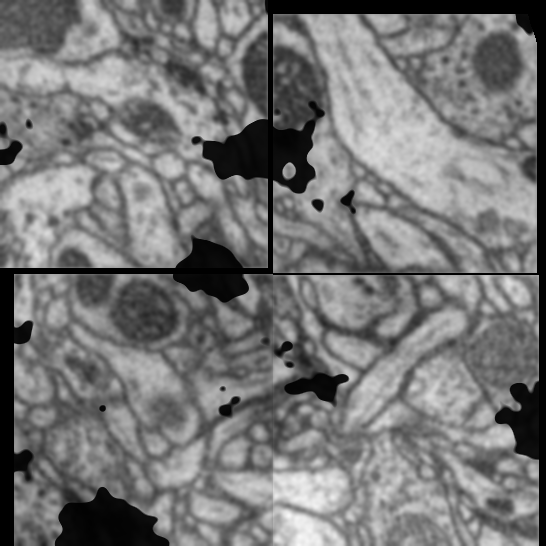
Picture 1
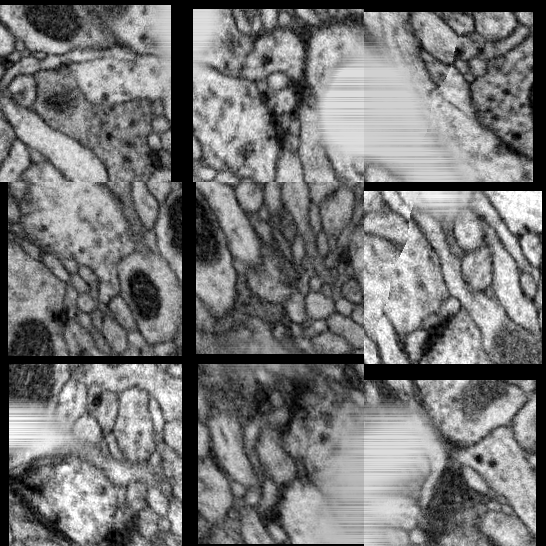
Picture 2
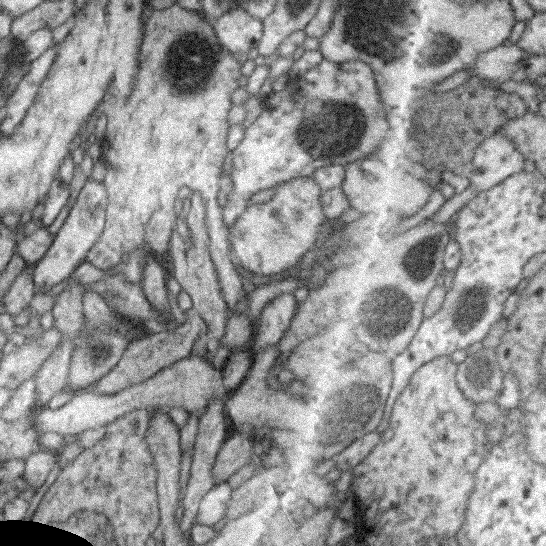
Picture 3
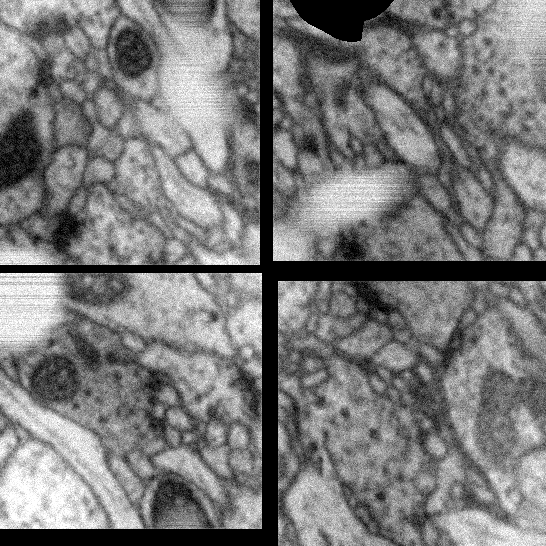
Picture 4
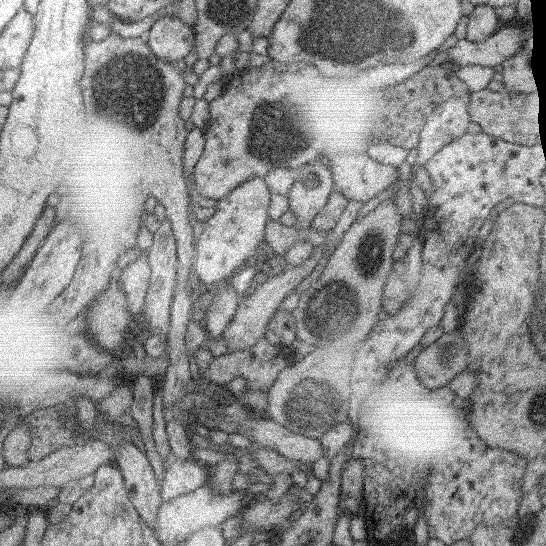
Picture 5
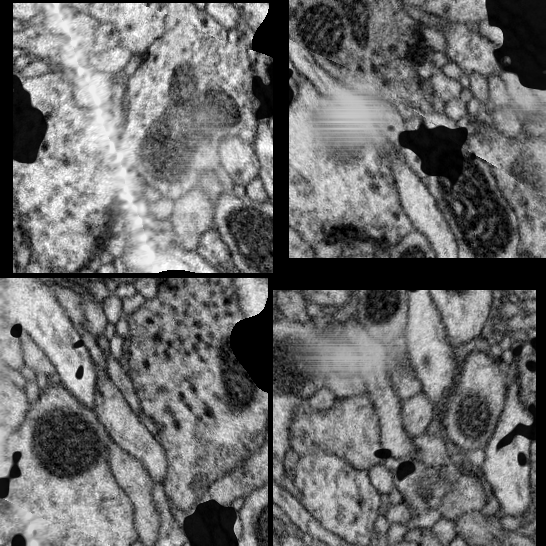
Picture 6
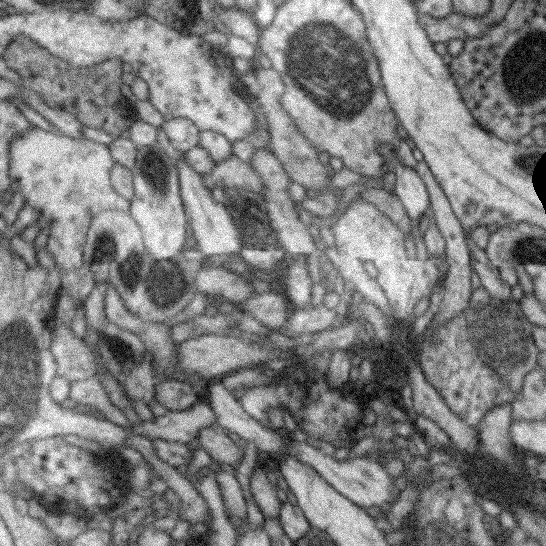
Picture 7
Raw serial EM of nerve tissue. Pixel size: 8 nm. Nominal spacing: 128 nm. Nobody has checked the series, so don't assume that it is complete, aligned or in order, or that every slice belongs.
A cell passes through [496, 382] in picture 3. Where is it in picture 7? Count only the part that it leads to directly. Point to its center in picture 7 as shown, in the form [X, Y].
[75, 362]

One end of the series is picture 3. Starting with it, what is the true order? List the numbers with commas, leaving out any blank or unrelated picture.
3, 5, 1, 7, 2, 4, 6

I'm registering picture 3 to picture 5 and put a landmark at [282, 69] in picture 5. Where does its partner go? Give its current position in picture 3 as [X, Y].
[339, 64]

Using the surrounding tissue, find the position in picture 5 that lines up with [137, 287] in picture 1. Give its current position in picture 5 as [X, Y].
[331, 291]

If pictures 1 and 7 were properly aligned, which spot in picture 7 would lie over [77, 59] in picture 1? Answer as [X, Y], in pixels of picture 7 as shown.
[122, 26]

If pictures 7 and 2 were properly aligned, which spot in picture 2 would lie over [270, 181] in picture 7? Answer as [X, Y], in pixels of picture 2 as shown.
[302, 218]

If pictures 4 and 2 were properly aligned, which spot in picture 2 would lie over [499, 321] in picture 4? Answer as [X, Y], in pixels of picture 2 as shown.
[477, 319]

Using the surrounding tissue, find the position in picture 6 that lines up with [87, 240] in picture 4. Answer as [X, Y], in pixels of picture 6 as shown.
[303, 480]

